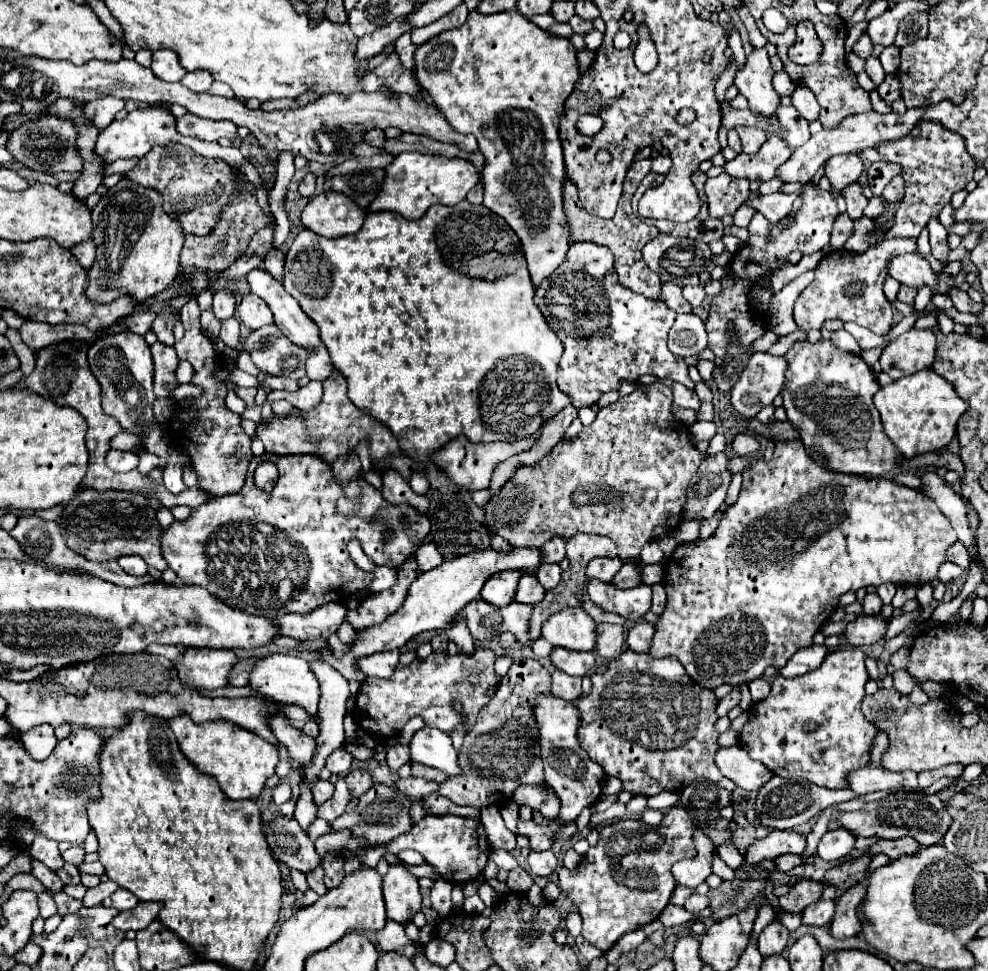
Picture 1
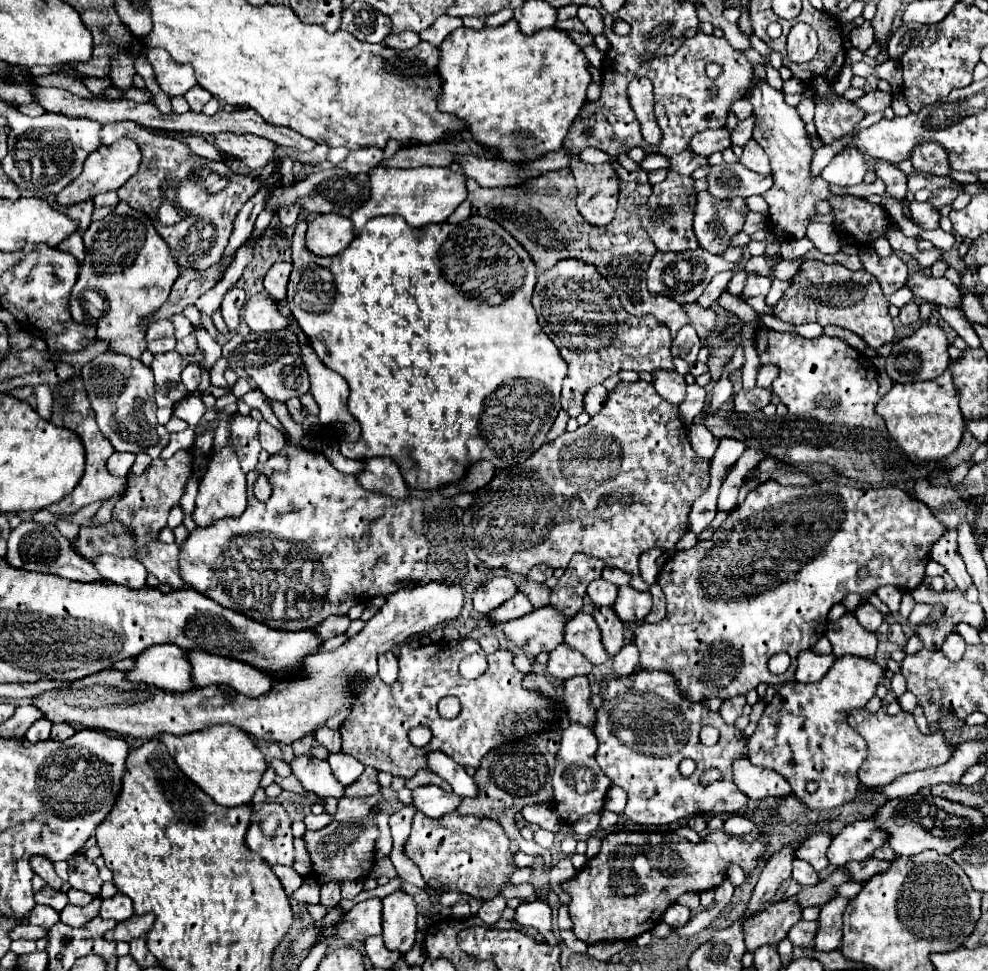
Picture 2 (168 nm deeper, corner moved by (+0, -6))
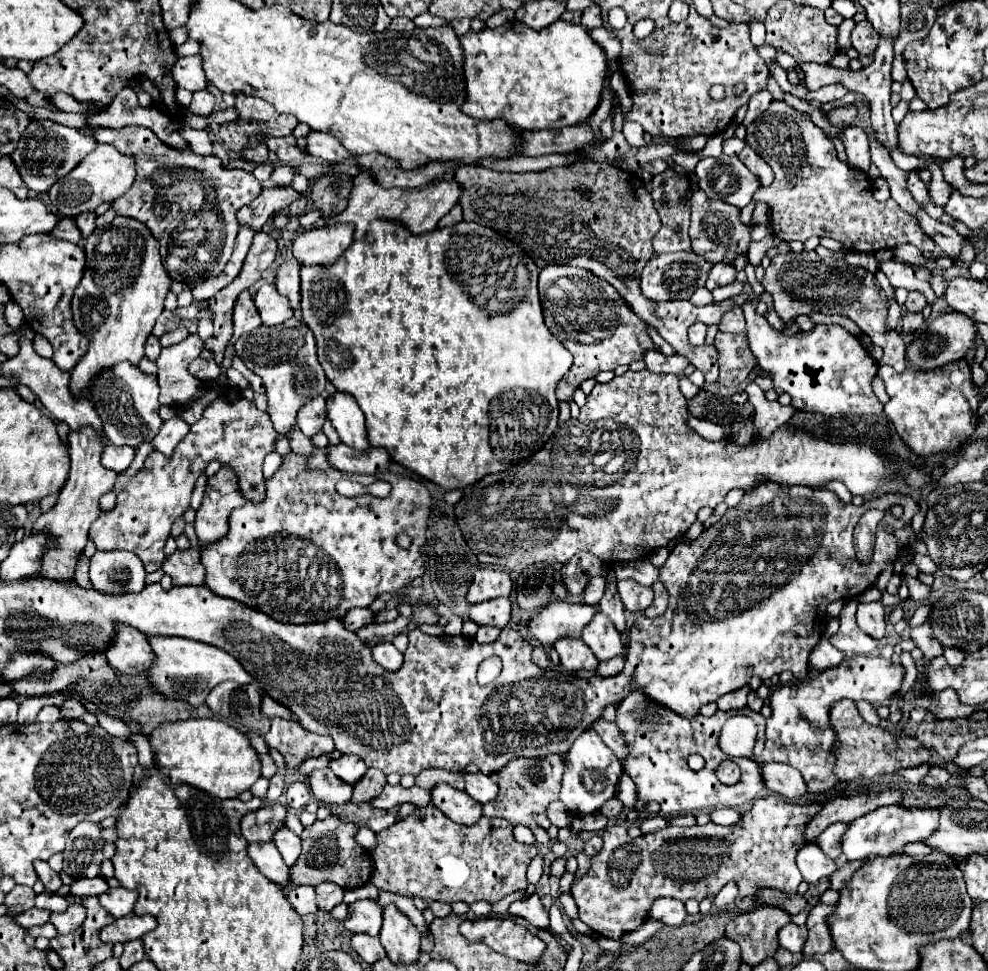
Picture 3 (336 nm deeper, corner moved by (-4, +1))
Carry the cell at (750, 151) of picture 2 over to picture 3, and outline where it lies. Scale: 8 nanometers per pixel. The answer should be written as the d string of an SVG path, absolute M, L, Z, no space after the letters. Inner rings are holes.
M745 147L745 149L739 153L739 159L741 159L741 163L759 179L761 187L767 187L769 183L773 183L773 171L769 169L769 165L767 165L755 151L751 151L749 147Z

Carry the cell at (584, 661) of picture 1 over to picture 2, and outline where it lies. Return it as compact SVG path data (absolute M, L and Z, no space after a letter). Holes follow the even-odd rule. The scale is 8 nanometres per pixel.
M559 644L551 652L549 662L547 662L549 674L557 680L567 680L567 678L573 678L577 674L589 676L591 668L593 668L593 664L585 656L581 656L577 650L571 650L565 644Z

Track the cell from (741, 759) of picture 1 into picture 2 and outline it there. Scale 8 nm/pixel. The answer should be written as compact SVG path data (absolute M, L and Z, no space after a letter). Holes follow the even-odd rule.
M737 758L733 762L733 780L737 788L751 800L783 798L791 794L791 786L781 774L757 768L749 762L749 758Z

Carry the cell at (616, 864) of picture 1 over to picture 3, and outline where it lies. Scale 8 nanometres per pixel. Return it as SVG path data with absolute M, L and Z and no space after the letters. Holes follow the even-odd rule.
M767 795L759 797L753 809L743 813L739 823L733 827L721 827L715 823L707 823L703 827L669 825L661 831L631 839L625 827L609 825L603 833L603 849L591 857L591 869L571 887L571 895L579 907L579 919L603 937L621 939L623 933L635 931L647 919L649 907L657 897L673 897L683 903L689 899L703 901L705 897L715 897L731 881L737 883L741 897L755 895L759 887L773 887L781 889L785 895L793 895L803 881L795 865L795 857L797 851L807 843L805 827L819 809L821 803L799 803L781 795Z

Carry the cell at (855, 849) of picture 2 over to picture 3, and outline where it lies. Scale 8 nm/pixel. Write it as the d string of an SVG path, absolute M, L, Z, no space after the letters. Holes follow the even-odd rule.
M901 805L879 807L877 811L871 811L869 815L863 815L849 825L843 839L843 853L849 861L901 855L907 843L919 843L933 835L939 823L939 813L941 813L939 807L911 807L911 809Z

